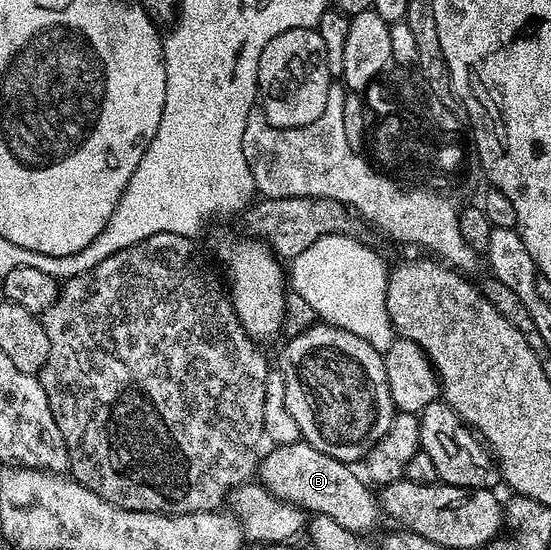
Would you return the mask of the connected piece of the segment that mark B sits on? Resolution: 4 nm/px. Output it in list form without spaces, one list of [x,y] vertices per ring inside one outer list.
[[[303,441],[292,443],[288,447],[273,446],[271,450],[258,463],[259,482],[270,493],[307,512],[334,517],[334,521],[338,521],[338,525],[347,531],[363,533],[372,531],[379,525],[380,519],[382,520],[380,500],[374,491],[372,495],[373,488],[352,472],[355,470],[349,464],[338,461]]]

